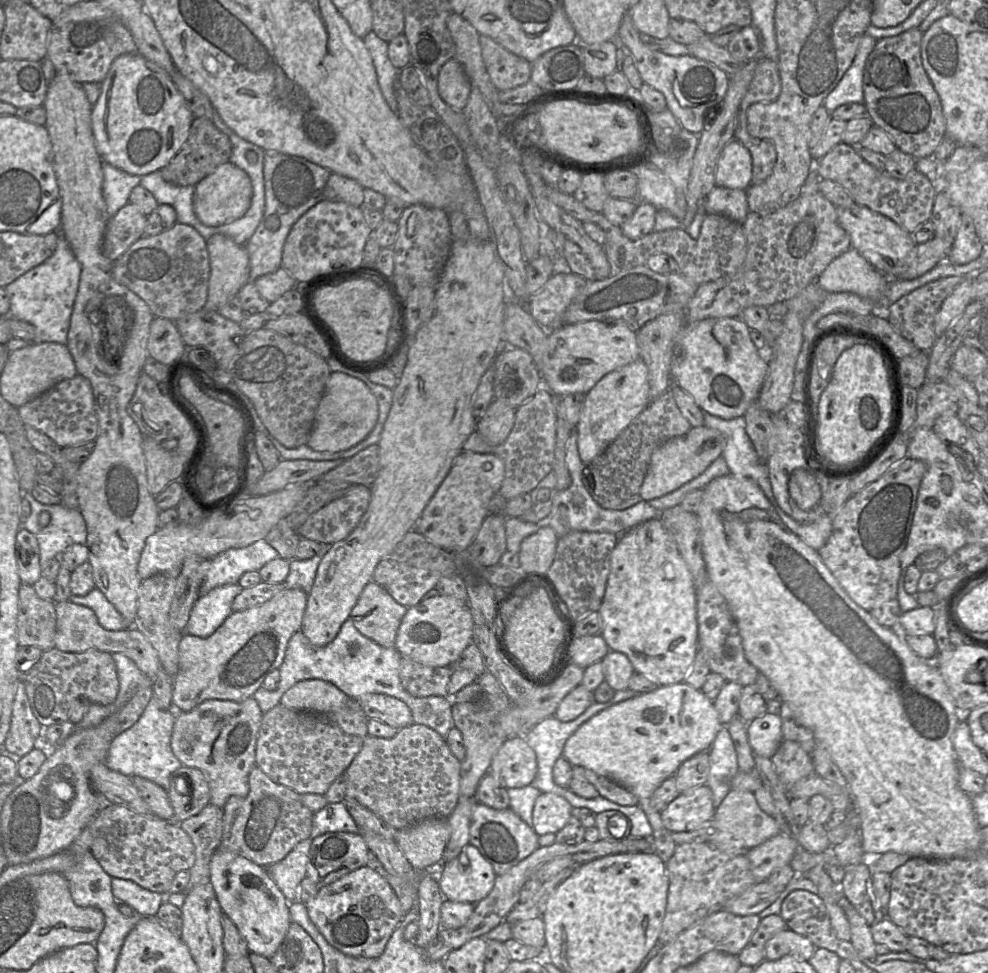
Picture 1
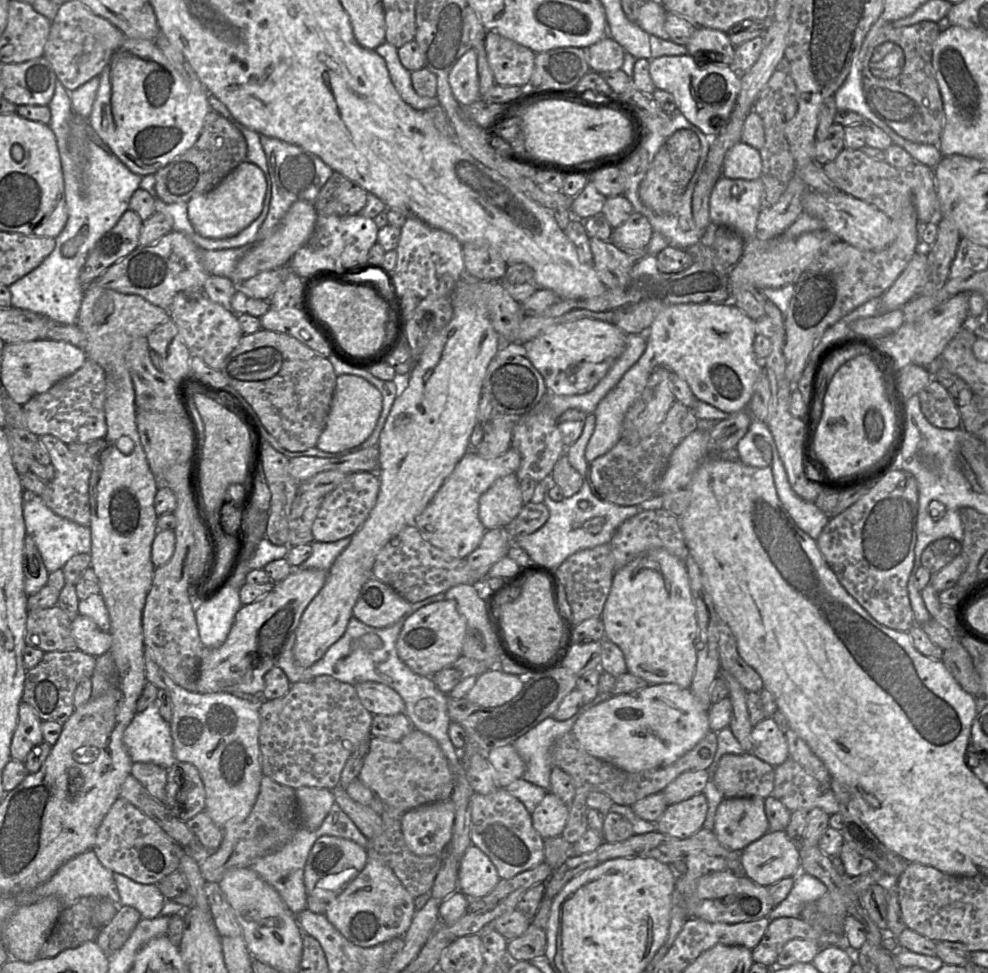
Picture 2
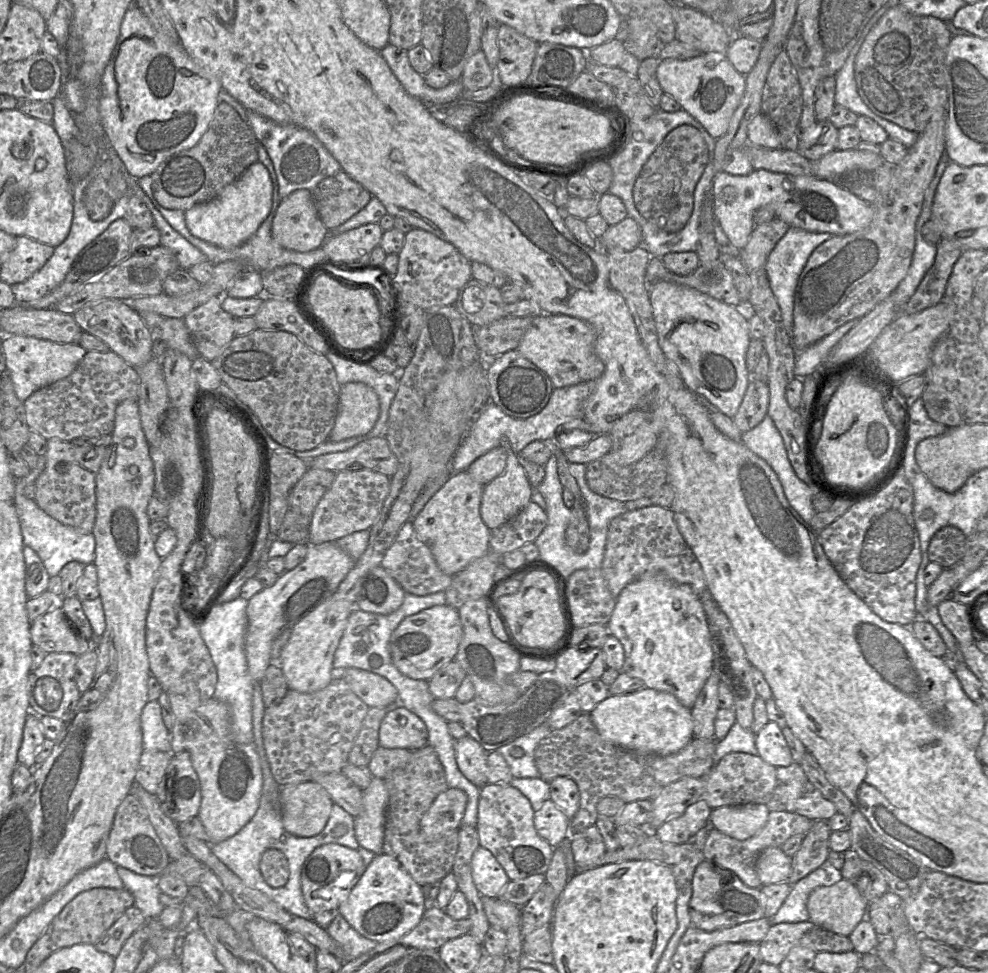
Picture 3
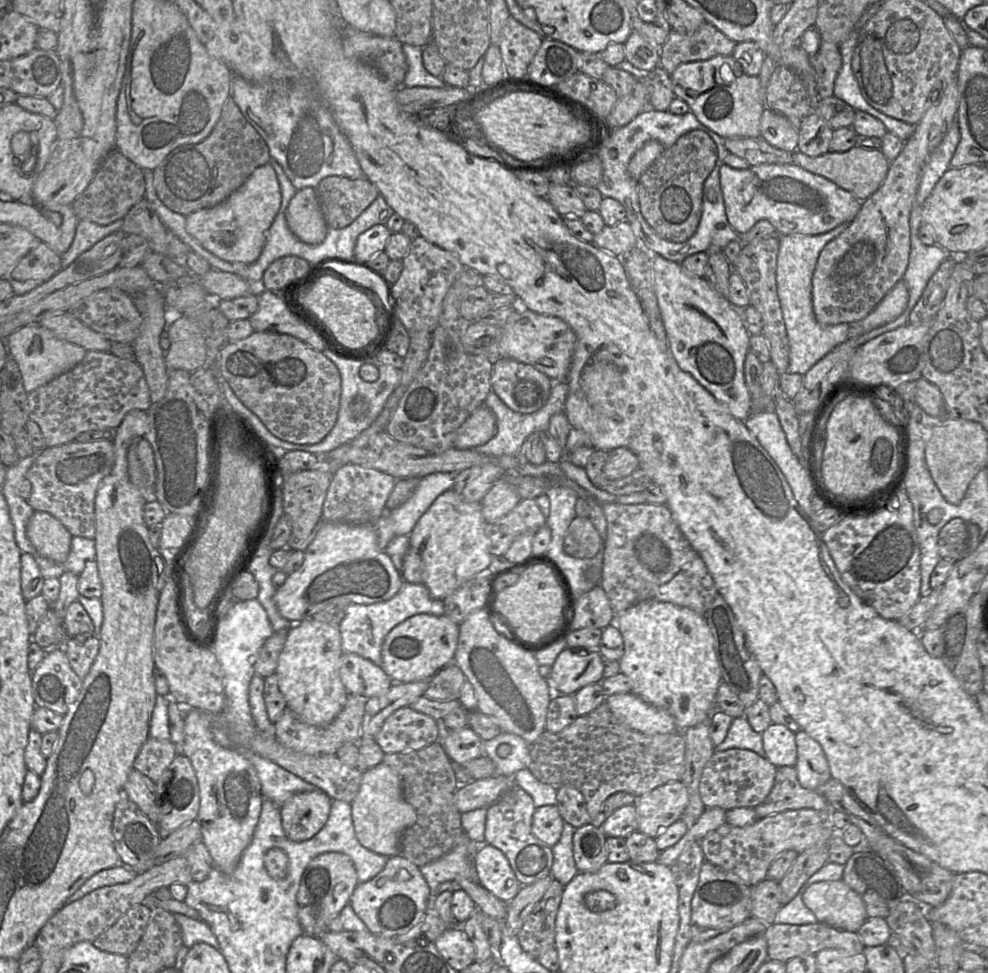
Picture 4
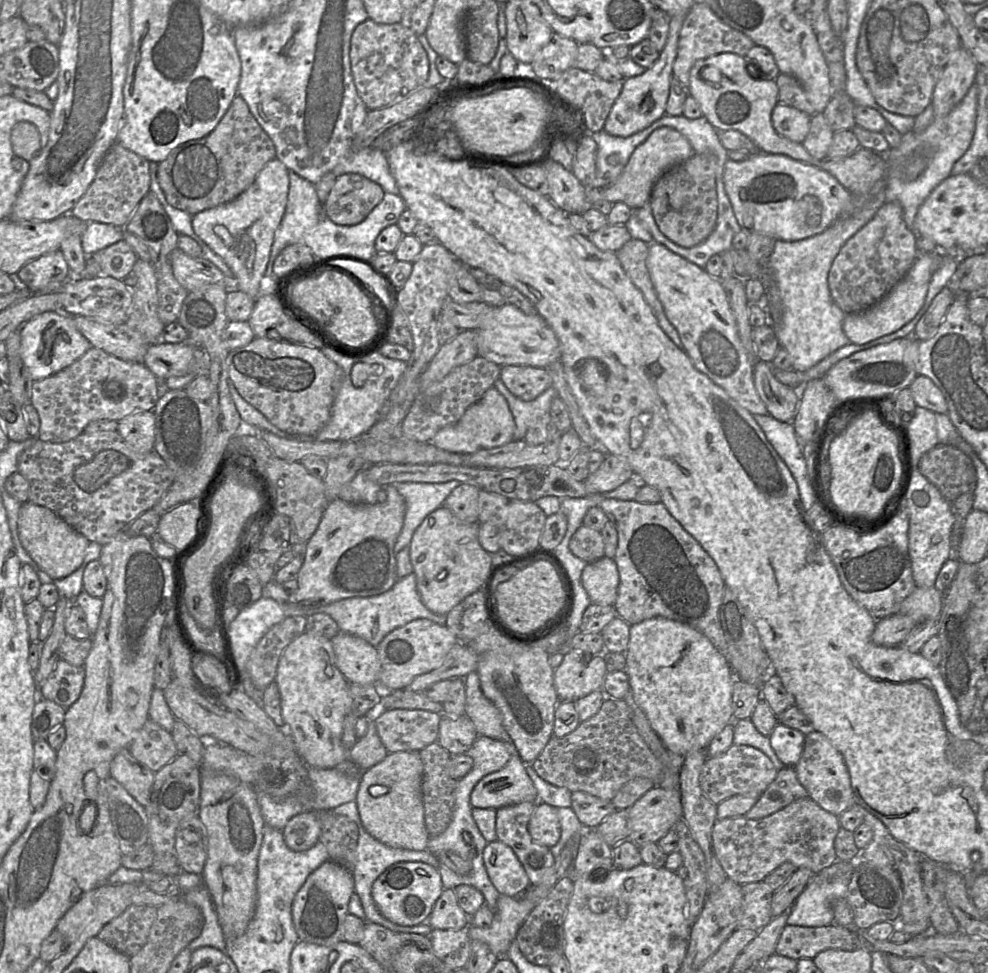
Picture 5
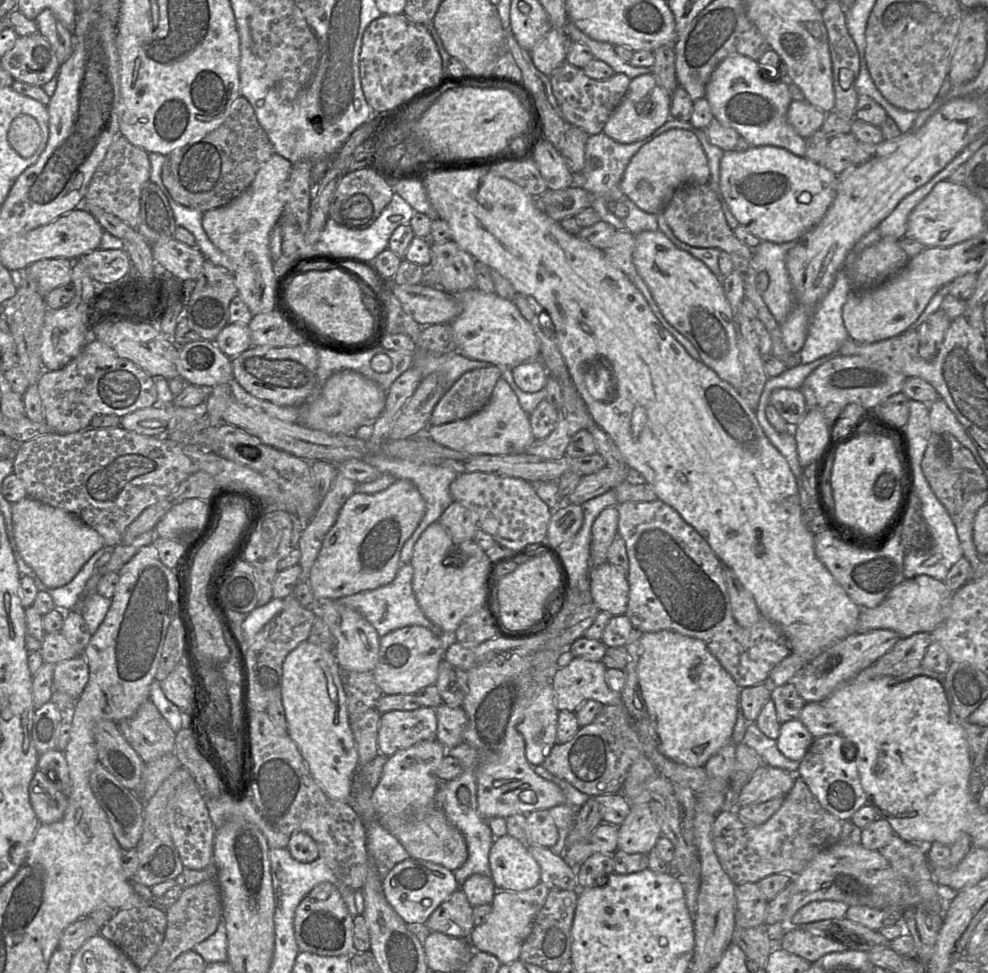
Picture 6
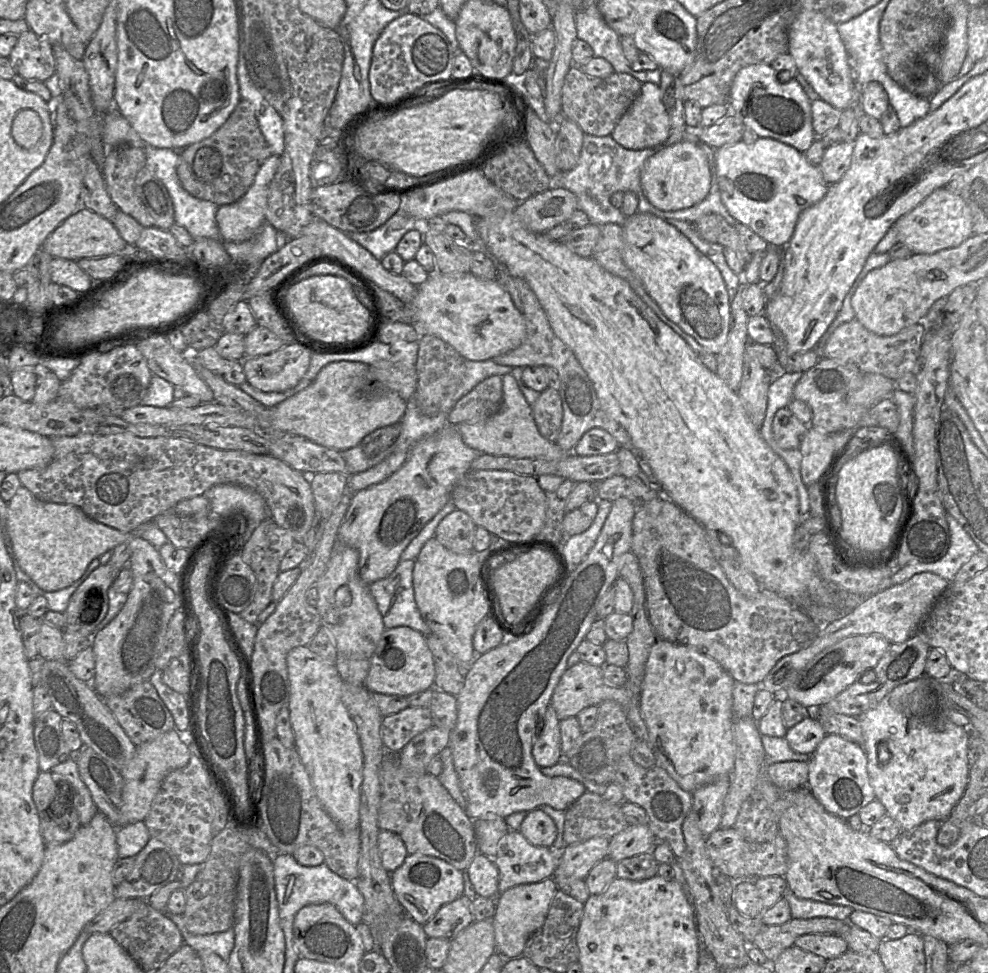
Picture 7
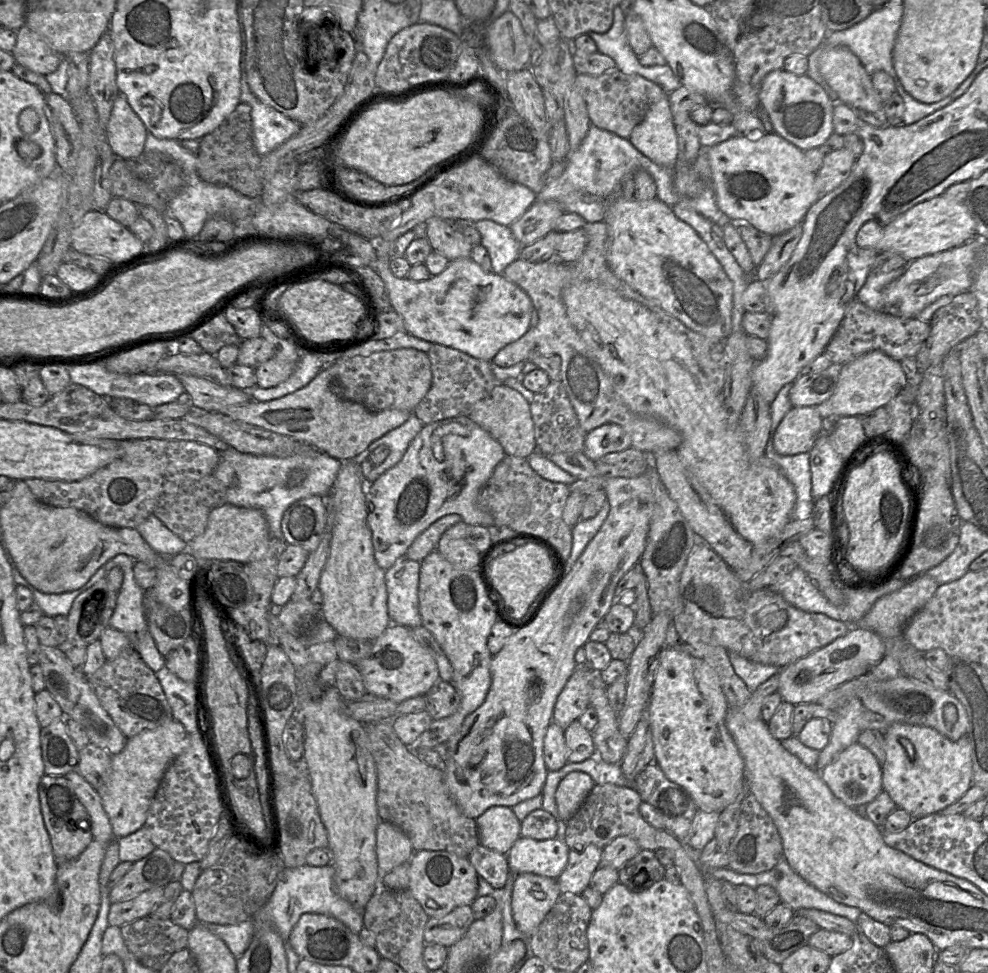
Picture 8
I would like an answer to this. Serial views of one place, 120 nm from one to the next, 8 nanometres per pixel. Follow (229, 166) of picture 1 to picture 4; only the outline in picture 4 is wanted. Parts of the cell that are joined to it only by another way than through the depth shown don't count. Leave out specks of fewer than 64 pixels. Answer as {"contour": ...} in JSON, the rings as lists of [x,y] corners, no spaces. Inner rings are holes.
{"contour":[[[267,163],[256,168],[246,182],[219,204],[194,211],[186,216],[186,231],[205,249],[229,262],[252,263],[257,260],[266,241],[266,232],[271,226],[281,205],[280,185],[273,167]]]}

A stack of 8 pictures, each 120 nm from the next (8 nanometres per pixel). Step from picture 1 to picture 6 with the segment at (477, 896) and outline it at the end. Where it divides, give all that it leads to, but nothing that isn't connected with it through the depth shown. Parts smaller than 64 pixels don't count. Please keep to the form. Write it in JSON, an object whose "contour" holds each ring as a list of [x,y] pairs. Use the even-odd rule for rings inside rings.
{"contour":[[[509,834],[494,840],[489,867],[497,891],[520,892],[540,883],[540,866],[528,849]]]}

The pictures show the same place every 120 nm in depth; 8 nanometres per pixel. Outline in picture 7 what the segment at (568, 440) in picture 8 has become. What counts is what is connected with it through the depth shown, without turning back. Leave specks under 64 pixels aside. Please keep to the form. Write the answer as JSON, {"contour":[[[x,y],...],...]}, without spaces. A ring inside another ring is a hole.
{"contour":[[[547,387],[540,392],[531,405],[532,415],[537,429],[548,441],[556,441],[562,424],[563,409],[559,390]]]}

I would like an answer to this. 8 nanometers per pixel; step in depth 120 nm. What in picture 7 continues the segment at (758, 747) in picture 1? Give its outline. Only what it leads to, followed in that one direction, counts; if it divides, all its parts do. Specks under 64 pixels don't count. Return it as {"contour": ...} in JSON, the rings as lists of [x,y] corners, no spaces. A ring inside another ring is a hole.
{"contour":[[[811,715],[787,729],[784,738],[794,751],[811,755],[825,736],[819,721]]]}

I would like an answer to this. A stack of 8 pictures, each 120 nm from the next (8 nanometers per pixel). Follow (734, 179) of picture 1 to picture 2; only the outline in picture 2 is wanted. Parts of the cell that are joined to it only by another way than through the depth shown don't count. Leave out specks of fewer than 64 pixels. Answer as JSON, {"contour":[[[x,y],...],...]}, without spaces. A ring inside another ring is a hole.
{"contour":[[[740,141],[725,154],[722,177],[729,179],[755,180],[760,178],[762,160],[759,150]]]}

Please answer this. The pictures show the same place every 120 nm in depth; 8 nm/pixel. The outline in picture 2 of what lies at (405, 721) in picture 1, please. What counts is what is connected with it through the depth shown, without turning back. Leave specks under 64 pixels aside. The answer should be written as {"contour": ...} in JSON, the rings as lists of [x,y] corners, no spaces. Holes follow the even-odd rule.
{"contour":[[[365,681],[354,685],[362,705],[372,715],[395,715],[405,713],[402,697],[387,685]]]}

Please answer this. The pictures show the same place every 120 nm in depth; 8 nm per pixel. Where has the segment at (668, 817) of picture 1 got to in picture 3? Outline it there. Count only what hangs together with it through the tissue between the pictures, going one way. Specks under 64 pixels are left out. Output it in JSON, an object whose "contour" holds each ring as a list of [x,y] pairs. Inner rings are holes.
{"contour":[[[699,799],[680,815],[674,815],[656,829],[656,835],[665,843],[683,844],[693,837],[710,819],[712,809]]]}

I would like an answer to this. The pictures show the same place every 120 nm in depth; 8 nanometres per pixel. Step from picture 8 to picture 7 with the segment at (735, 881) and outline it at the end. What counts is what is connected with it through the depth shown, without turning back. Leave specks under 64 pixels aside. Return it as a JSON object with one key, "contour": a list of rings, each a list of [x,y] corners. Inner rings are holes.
{"contour":[[[789,890],[785,892],[784,898],[789,903],[791,917],[794,919],[833,918],[848,921],[850,914],[854,910],[850,906],[798,898]]]}

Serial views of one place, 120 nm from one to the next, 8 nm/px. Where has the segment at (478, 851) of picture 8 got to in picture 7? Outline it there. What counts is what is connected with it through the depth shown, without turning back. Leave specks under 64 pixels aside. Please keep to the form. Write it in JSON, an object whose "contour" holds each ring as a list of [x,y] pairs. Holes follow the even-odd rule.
{"contour":[[[478,852],[466,871],[477,896],[495,899],[499,895],[499,871],[493,858]]]}

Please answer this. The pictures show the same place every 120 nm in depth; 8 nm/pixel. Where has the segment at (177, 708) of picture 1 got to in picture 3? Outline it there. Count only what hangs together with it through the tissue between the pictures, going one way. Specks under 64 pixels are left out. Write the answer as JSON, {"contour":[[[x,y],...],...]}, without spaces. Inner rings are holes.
{"contour":[[[335,542],[310,545],[300,564],[290,571],[284,571],[272,586],[264,587],[248,600],[244,650],[254,685],[262,680],[271,664],[271,649],[276,638],[284,631],[291,631],[304,616],[332,596],[354,564],[355,560]]]}

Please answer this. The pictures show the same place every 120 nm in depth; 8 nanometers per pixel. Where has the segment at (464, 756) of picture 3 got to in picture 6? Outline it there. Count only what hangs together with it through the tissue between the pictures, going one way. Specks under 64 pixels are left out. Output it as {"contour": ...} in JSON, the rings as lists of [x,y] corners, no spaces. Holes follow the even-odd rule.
{"contour":[[[442,703],[435,710],[437,715],[436,739],[446,749],[452,749],[463,743],[463,733],[468,724],[464,709]]]}

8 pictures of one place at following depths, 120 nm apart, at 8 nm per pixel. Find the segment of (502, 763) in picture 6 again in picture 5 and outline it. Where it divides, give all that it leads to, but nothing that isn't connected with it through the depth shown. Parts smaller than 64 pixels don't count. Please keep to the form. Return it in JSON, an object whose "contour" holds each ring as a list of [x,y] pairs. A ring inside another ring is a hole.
{"contour":[[[477,672],[469,673],[464,681],[466,716],[472,721],[478,735],[512,743],[503,726],[499,710],[482,692]],[[515,752],[501,770],[483,777],[471,793],[472,807],[499,809],[522,802],[539,802],[525,765]]]}

